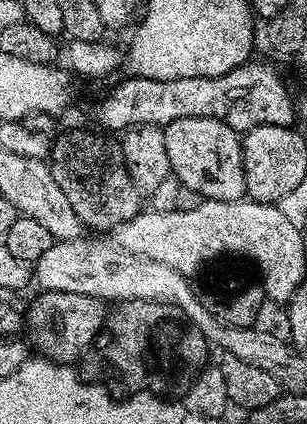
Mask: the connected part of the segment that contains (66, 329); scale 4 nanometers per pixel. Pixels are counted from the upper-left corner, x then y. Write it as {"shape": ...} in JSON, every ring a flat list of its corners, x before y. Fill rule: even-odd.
{"shape":[[45,292,32,300,26,310,27,343,37,348,39,355,56,364,75,365,96,343,96,338,104,329,106,319,105,301,94,298,90,294,70,294,69,292]]}

